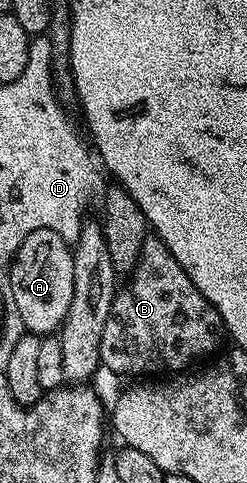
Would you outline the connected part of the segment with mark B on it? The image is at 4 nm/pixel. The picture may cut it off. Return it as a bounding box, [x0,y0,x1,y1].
[99,235,223,378]

